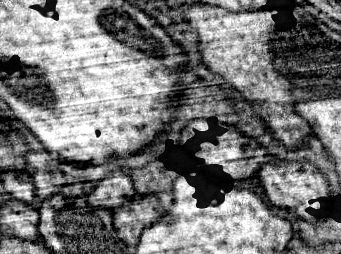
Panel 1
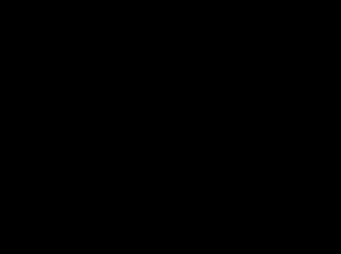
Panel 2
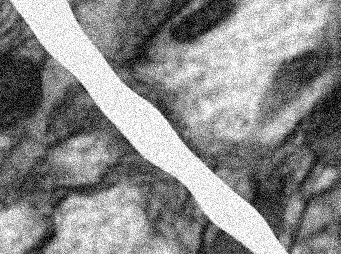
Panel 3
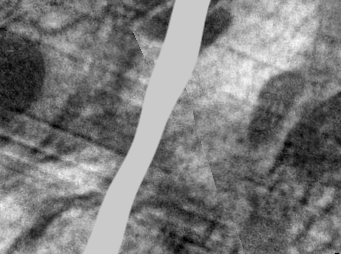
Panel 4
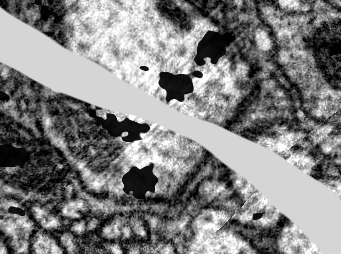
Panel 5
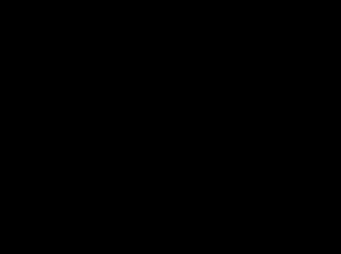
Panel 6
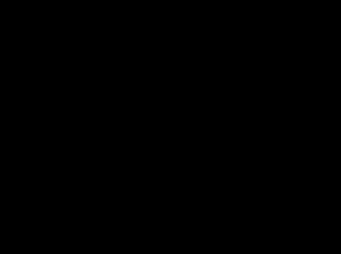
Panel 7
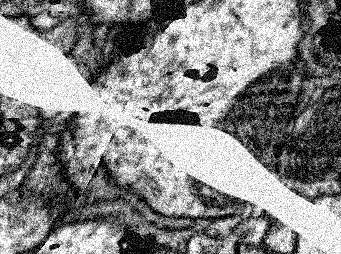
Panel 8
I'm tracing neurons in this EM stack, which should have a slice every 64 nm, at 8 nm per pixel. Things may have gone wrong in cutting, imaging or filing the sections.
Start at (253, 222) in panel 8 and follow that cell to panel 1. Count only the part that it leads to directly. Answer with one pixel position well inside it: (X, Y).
(46, 183)

